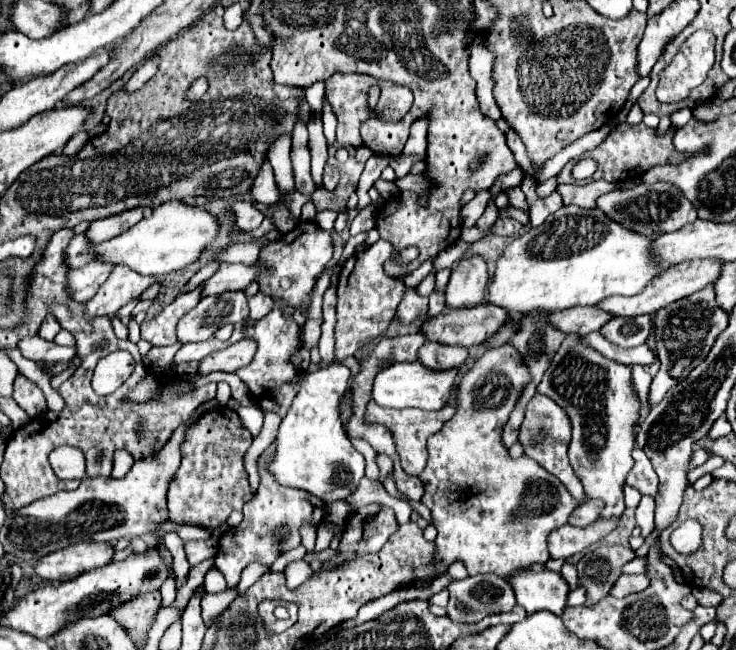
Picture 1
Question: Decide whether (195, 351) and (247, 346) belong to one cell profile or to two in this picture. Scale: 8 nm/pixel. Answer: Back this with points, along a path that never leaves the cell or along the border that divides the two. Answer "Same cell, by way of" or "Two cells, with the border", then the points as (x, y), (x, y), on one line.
Two cells, with the border (198, 363), (205, 356), (211, 354), (211, 352), (227, 348), (227, 346), (235, 343), (244, 335)

